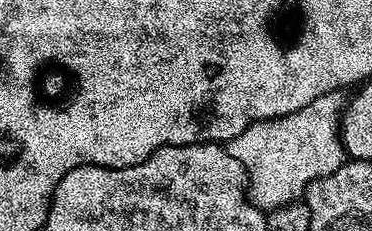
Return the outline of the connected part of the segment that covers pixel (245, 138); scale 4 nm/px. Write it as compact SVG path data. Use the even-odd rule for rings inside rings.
M342 90L325 93L317 101L304 103L297 113L276 119L262 119L245 133L237 133L225 144L228 153L245 165L249 198L266 213L298 203L307 194L307 186L321 177L329 177L345 161L339 124L343 117L345 95Z

